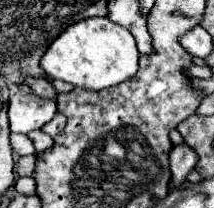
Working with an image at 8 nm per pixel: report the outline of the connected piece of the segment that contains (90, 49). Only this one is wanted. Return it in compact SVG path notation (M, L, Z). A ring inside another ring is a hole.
M88 18L68 26L46 50L42 68L52 80L64 80L78 88L104 90L130 80L138 72L138 48L132 34L106 18Z

